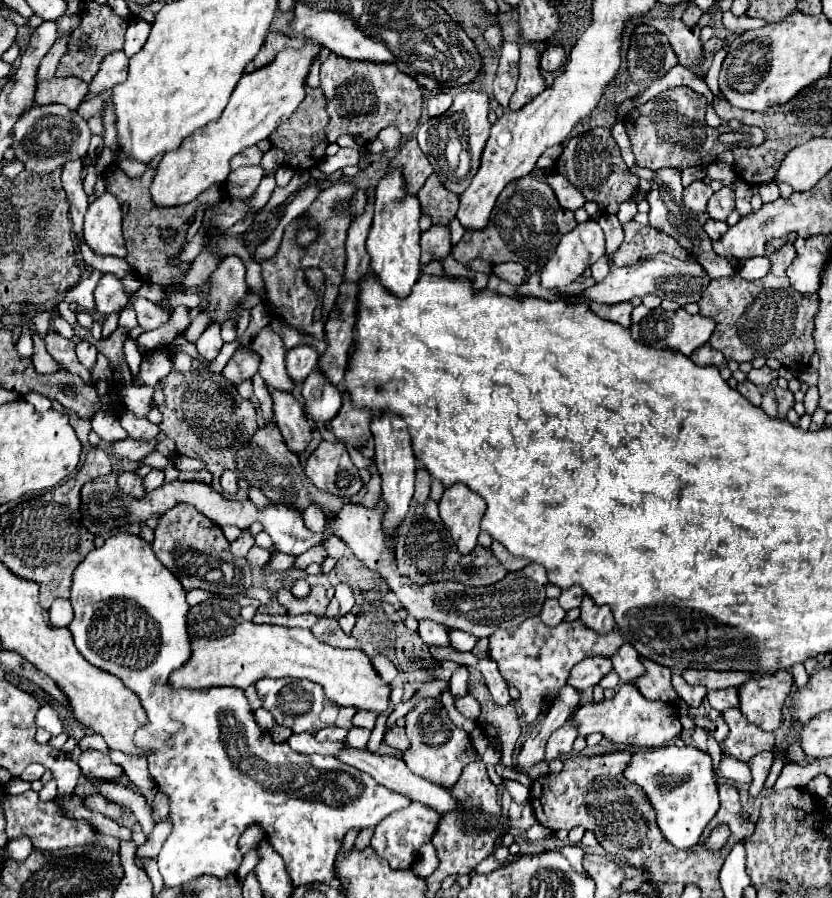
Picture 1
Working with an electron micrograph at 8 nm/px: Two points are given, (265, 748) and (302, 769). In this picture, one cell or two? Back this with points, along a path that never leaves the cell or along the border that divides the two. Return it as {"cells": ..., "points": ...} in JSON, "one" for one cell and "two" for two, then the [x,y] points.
{"cells":"one","points":[[299,769]]}

